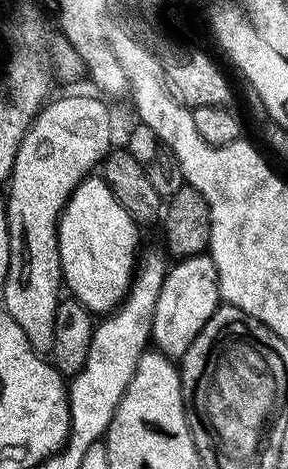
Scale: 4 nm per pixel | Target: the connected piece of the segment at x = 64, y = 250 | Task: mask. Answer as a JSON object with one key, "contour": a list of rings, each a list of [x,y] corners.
{"contour":[[[100,176],[78,184],[69,197],[57,224],[61,277],[68,293],[83,303],[94,316],[104,316],[120,306],[133,282],[139,257],[138,223],[115,200],[111,188]]]}

